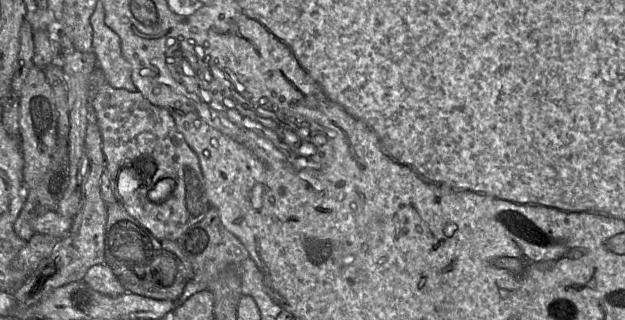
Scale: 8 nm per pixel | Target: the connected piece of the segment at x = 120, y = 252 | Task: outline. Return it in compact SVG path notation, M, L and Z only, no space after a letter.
M120 201L107 206L105 228L105 264L107 264L126 292L157 299L177 301L187 283L185 266L179 265L176 277L170 286L160 285L154 277L152 262L162 251L162 245L149 230L125 210Z

